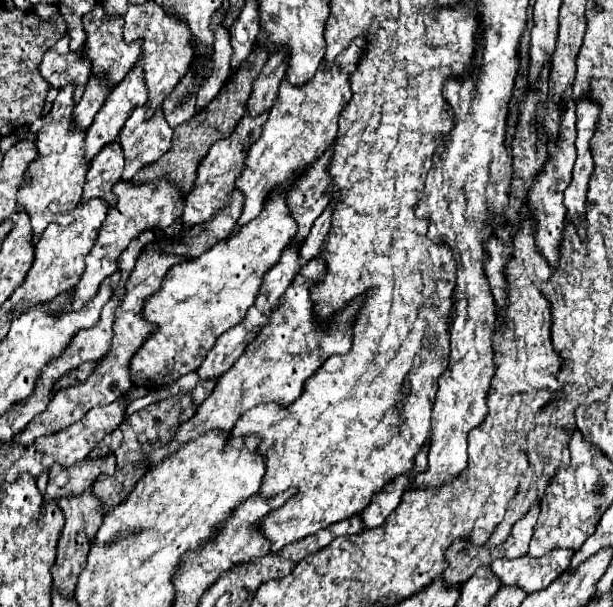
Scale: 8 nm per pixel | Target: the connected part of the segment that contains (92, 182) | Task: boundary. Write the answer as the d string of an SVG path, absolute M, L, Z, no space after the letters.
M119 141L105 145L91 161L91 169L87 173L87 189L83 189L83 201L101 197L109 201L109 207L115 205L115 195L111 191L113 185L121 179L123 167L125 167L125 155Z

